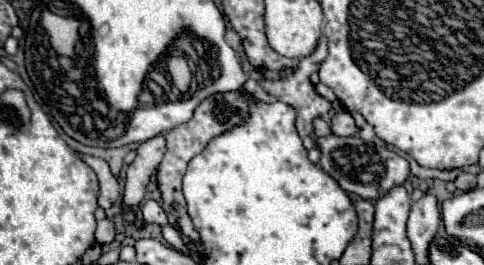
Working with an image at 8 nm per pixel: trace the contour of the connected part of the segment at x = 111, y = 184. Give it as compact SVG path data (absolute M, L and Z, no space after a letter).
M79 155L79 157L97 173L99 187L101 187L101 191L99 191L99 205L103 209L111 207L119 199L119 183L111 175L109 165L103 159L97 159L97 157L89 157L89 155Z

